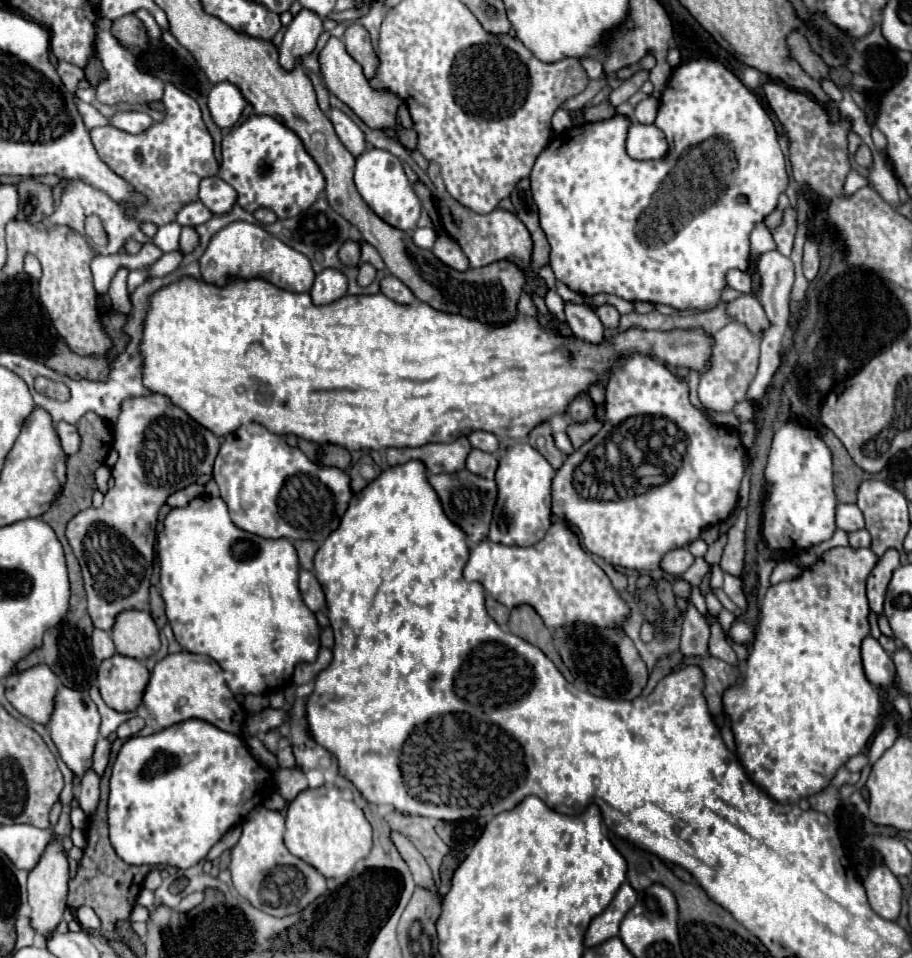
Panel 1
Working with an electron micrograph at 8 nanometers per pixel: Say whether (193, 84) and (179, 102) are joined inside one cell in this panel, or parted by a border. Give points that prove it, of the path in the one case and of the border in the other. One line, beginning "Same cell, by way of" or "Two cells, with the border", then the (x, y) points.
Two cells, with the border (165, 86), (172, 84), (199, 103), (202, 118), (214, 141), (214, 155), (220, 165)

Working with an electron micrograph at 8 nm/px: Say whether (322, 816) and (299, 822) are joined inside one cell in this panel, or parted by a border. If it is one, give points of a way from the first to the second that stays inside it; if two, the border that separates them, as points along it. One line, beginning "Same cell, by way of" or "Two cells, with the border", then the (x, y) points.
Same cell, by way of (316, 822)

